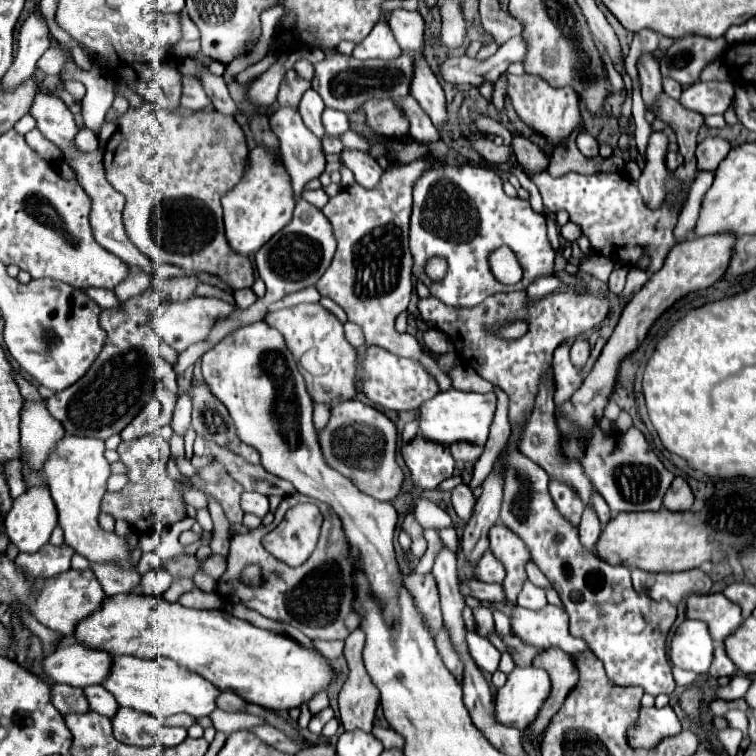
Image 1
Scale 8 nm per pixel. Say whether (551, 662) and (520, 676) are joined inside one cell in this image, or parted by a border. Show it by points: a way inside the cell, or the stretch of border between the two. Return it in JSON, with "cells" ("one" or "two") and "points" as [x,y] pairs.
{"cells":"two","points":[[523,733],[531,726],[531,723],[535,722],[537,715],[542,711],[543,705],[551,694],[551,678],[549,674],[542,667],[532,664]]}

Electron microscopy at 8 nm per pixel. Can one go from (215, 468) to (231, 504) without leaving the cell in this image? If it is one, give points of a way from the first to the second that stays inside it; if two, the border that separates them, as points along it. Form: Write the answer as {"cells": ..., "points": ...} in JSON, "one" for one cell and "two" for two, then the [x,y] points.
{"cells":"one","points":[[228,486]]}

